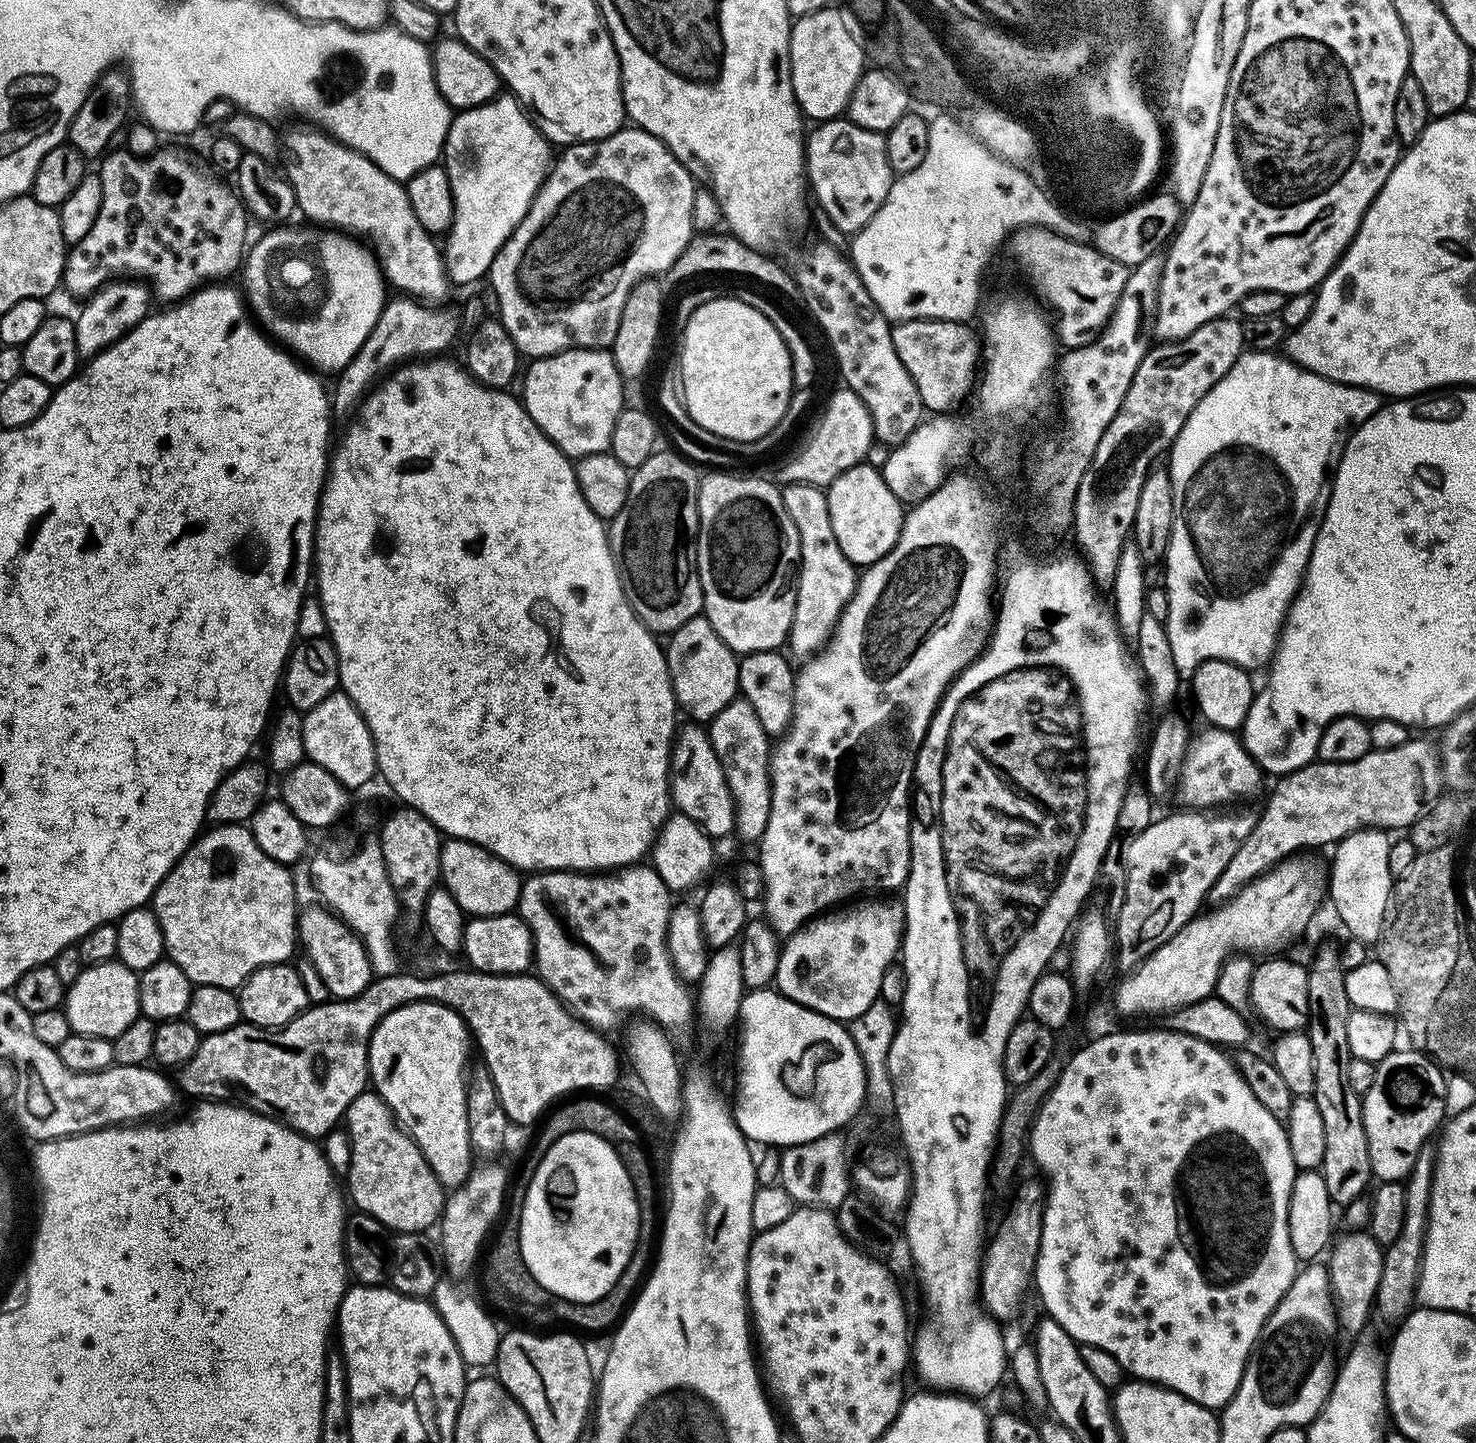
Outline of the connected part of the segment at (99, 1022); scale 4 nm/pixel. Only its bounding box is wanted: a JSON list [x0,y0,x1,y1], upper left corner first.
[62,962,141,1040]

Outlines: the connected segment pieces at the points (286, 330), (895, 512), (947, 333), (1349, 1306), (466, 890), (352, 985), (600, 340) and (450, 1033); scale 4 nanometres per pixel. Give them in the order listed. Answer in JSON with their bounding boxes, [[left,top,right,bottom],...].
[[242,226,386,374],[828,462,905,566],[892,320,982,414],[1326,1230,1384,1332],[440,839,522,918],[298,908,374,1000],[490,126,698,358],[368,1000,474,1190]]

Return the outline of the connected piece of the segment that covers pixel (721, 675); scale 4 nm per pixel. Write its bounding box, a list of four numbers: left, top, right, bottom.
[666,614,740,722]

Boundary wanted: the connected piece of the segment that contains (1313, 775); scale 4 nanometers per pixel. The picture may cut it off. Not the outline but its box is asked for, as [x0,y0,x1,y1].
[1207,738,1445,906]

